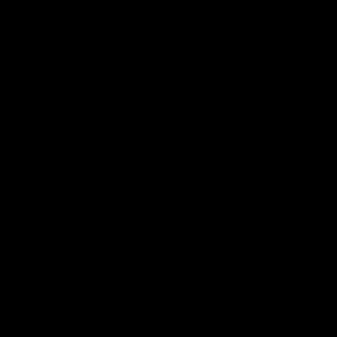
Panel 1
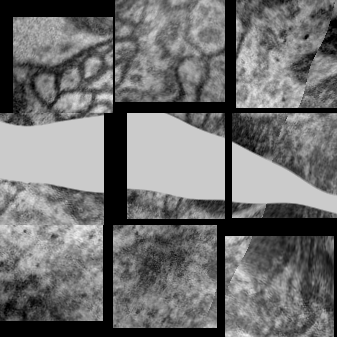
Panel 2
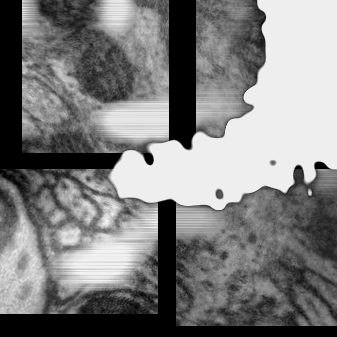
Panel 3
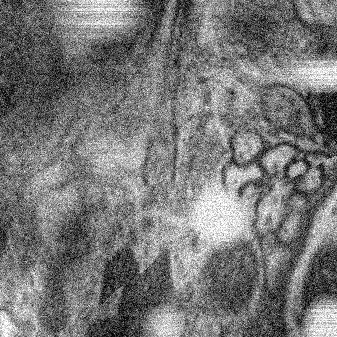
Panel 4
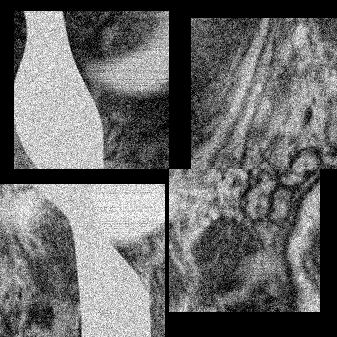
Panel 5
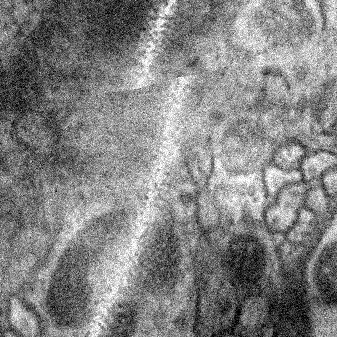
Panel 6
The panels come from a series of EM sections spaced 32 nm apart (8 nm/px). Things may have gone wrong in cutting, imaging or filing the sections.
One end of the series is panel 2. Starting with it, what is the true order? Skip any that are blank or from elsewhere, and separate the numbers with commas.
2, 6, 3, 4, 5

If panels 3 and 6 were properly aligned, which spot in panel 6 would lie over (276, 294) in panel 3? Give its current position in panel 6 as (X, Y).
(242, 15)

